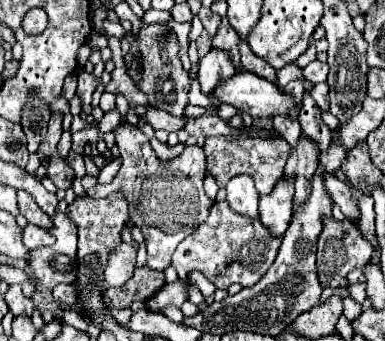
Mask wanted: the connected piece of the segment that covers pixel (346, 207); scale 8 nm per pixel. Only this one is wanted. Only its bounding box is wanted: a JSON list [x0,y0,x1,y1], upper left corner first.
[324,173,360,219]

